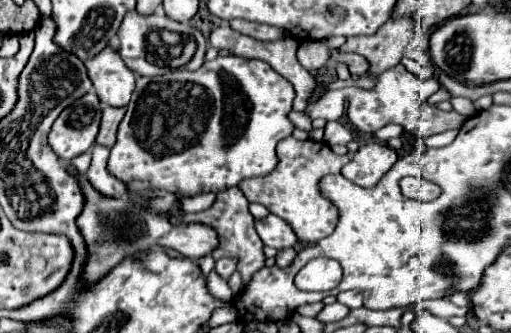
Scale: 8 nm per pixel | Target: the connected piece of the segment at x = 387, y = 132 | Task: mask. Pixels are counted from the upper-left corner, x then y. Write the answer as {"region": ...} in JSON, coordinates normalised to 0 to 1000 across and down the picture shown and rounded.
{"region":[[[755,375],[755,381],[740,387],[732,405],[736,405],[744,423],[759,423],[759,417],[767,417],[767,411],[783,411],[783,399],[787,399],[783,375]]]}

